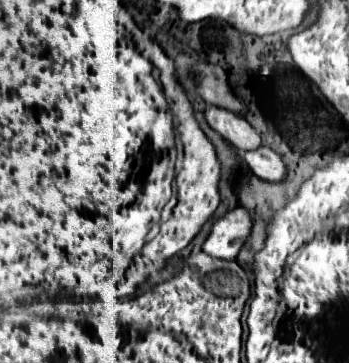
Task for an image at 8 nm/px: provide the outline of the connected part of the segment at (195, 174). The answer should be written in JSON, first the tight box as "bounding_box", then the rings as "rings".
{"bounding_box":[118,66,220,297],"rings":[[[155,66],[154,70],[159,76],[163,92],[169,103],[168,107],[172,111],[172,119],[176,119],[176,131],[180,135],[182,141],[182,169],[176,173],[176,185],[178,185],[178,203],[170,215],[168,221],[162,223],[159,233],[148,243],[144,243],[144,247],[140,249],[140,255],[136,255],[132,259],[130,267],[125,272],[124,278],[118,281],[118,297],[127,297],[134,294],[134,289],[148,278],[150,273],[158,271],[164,267],[164,261],[170,259],[174,253],[178,253],[180,249],[184,249],[194,235],[200,231],[200,227],[208,221],[208,217],[216,211],[218,203],[220,203],[220,195],[218,195],[218,181],[220,181],[220,163],[216,159],[214,147],[212,143],[206,139],[206,135],[200,131],[196,119],[194,119],[194,111],[186,99],[186,95],[179,93],[179,86],[173,86],[173,75],[169,73],[159,74],[162,69]]]}

